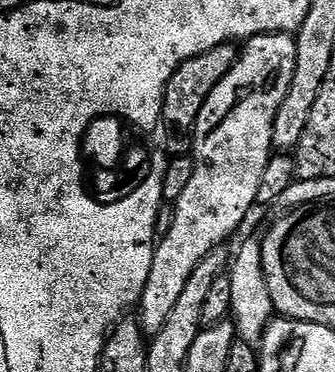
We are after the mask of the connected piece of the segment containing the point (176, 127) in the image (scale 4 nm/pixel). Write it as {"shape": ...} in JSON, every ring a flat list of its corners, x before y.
{"shape":[[228,43,221,47,213,47,213,51,205,51,205,55,197,55,185,63,181,63,181,67,177,67,177,71,173,71,173,79,169,79,169,83,165,87,161,118,162,128,164,130,167,128,167,133,171,136,167,145,172,149,172,154,183,155,188,152,188,134,194,130,195,120,197,115,201,115,201,107,205,103,205,99,213,91,213,87,217,87,217,83,221,83,221,79,225,79,225,75,229,75,236,60,236,46]]}

